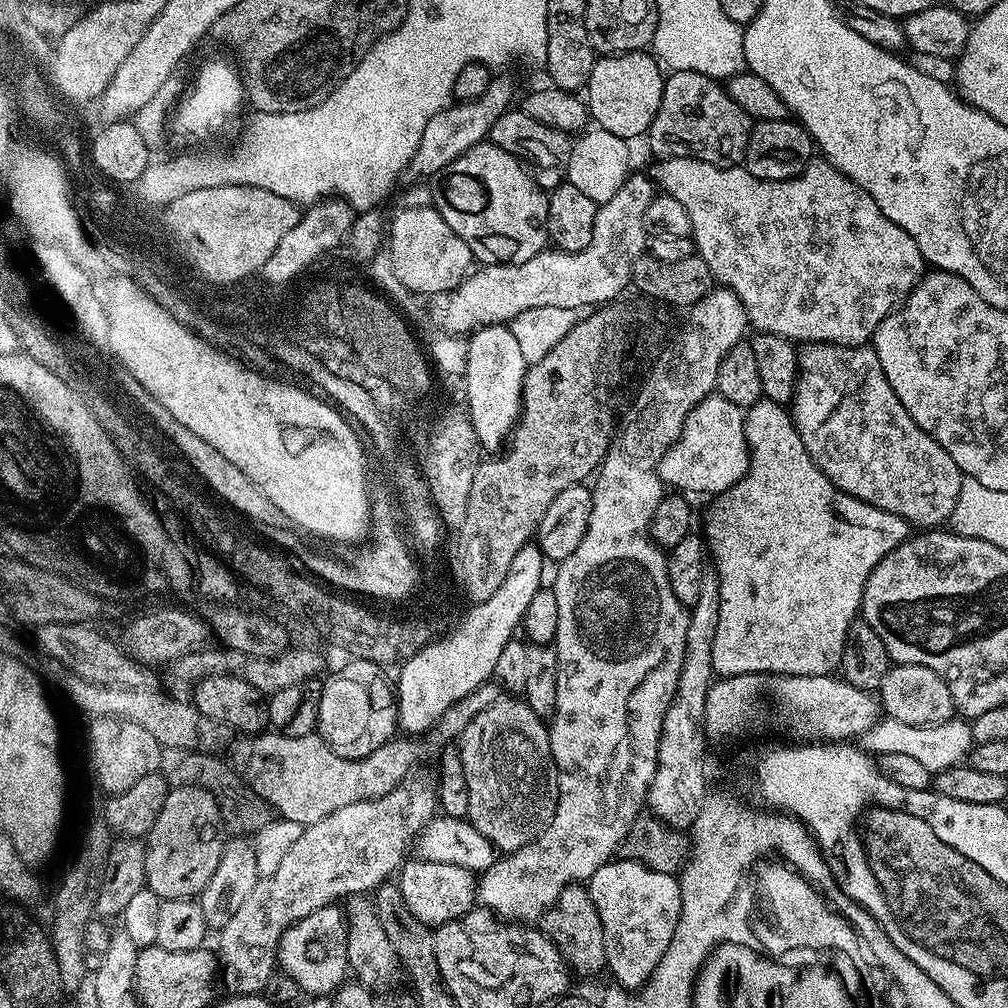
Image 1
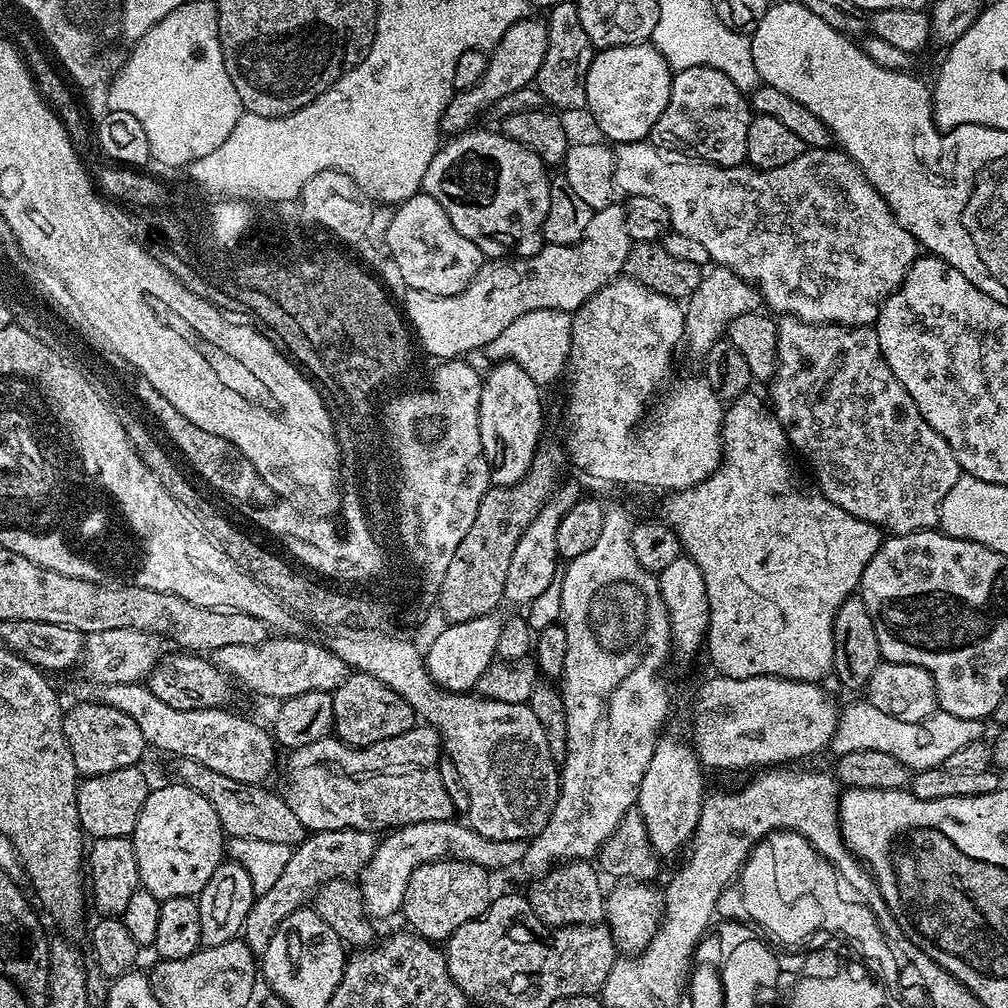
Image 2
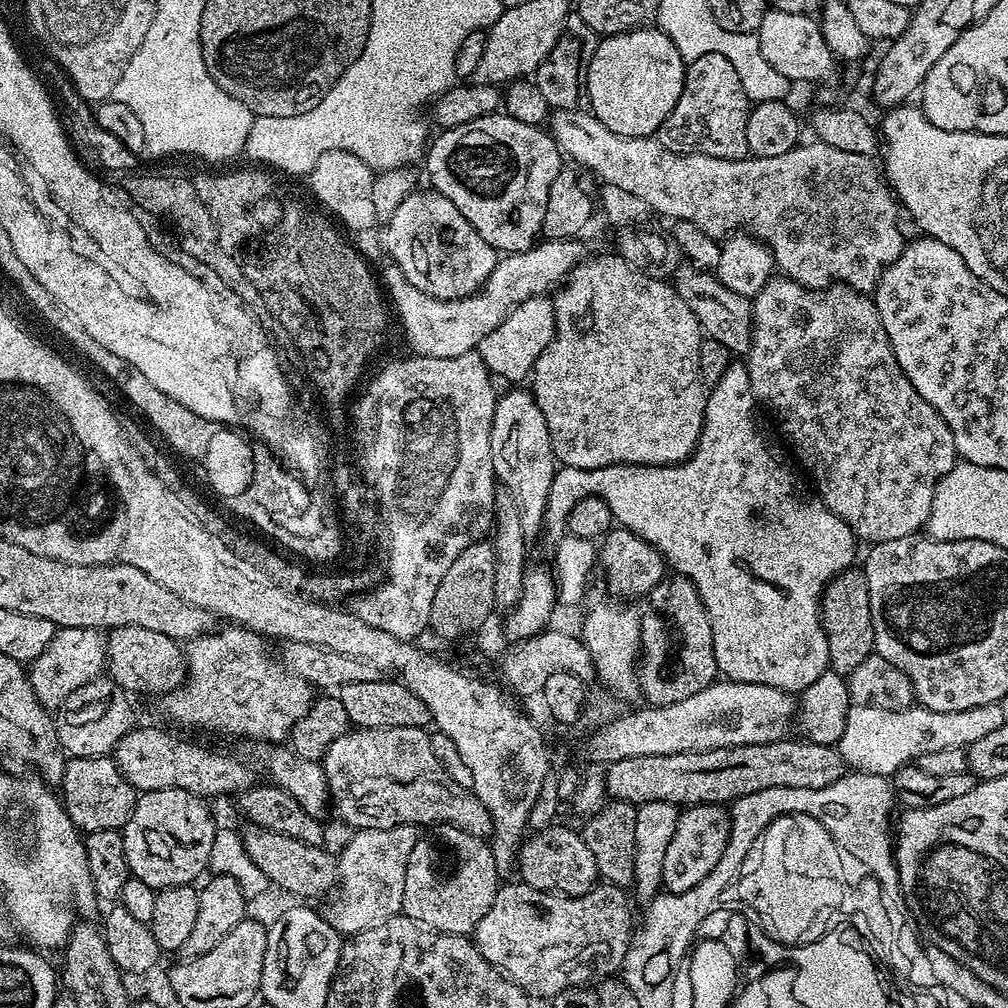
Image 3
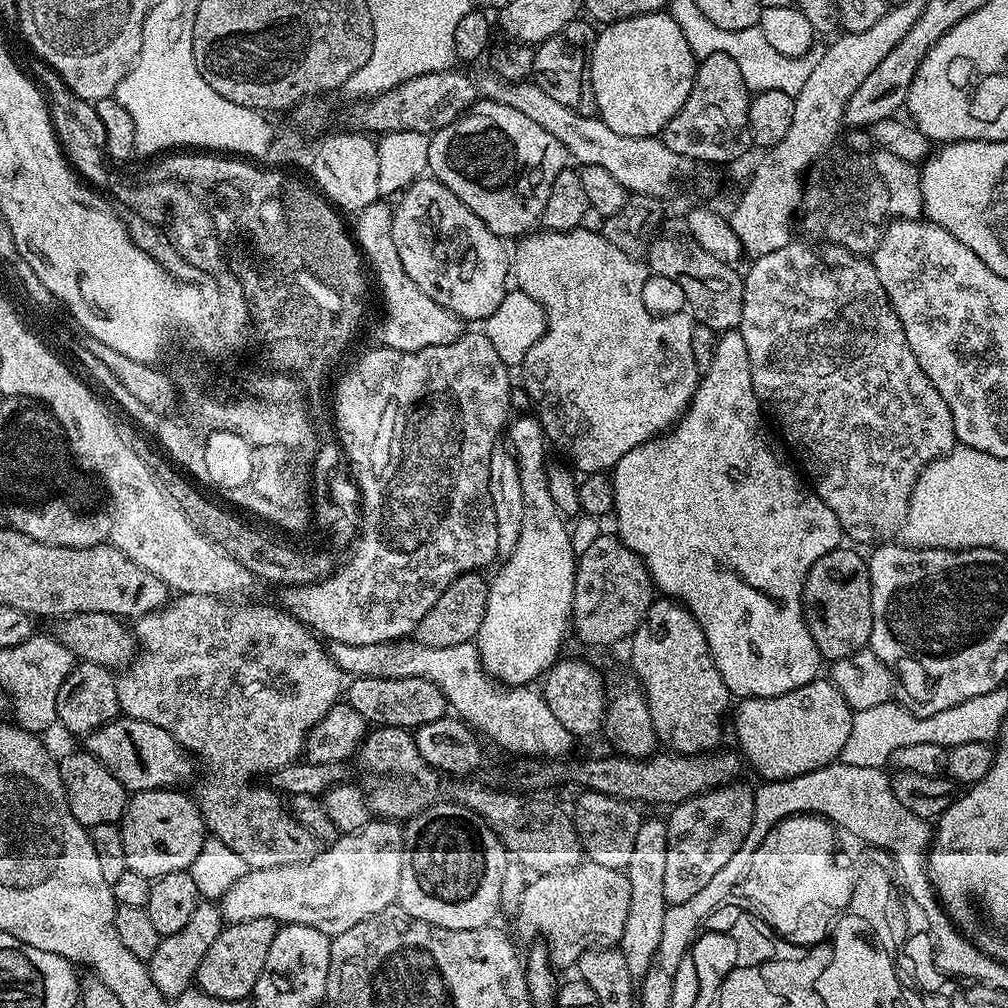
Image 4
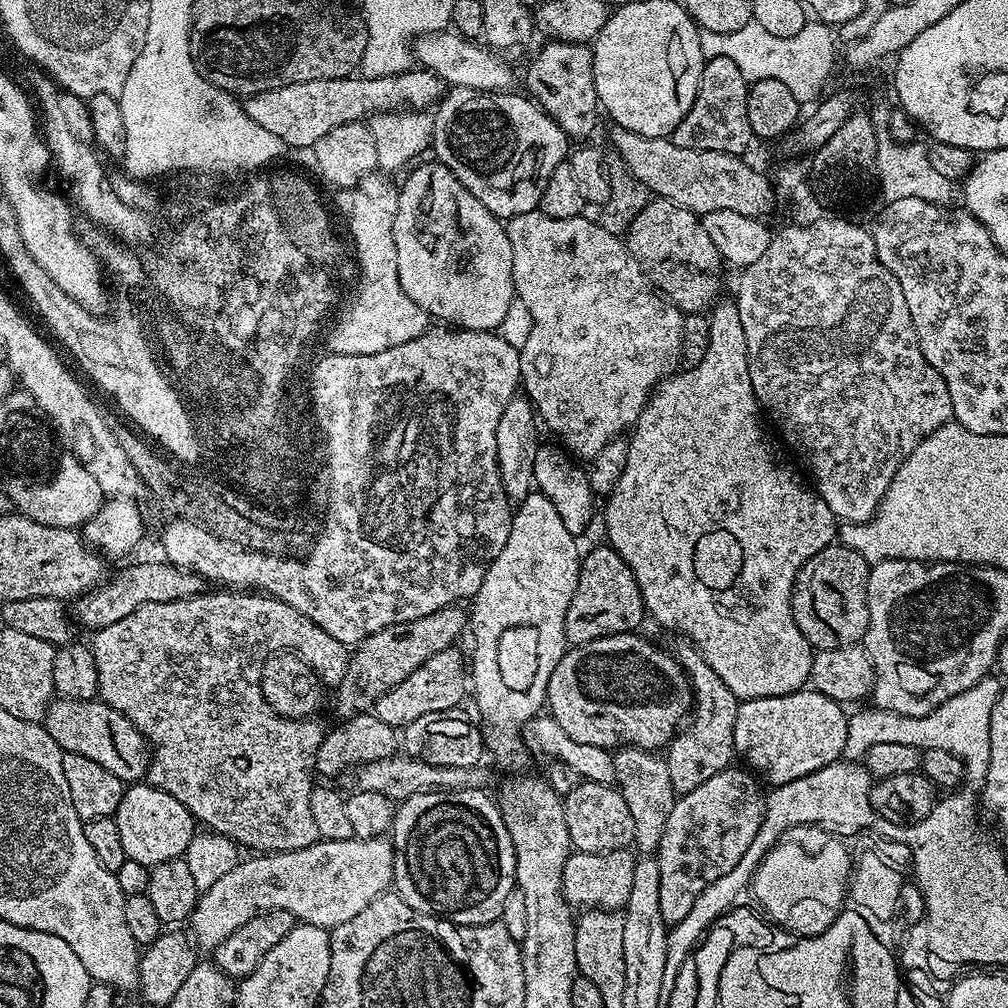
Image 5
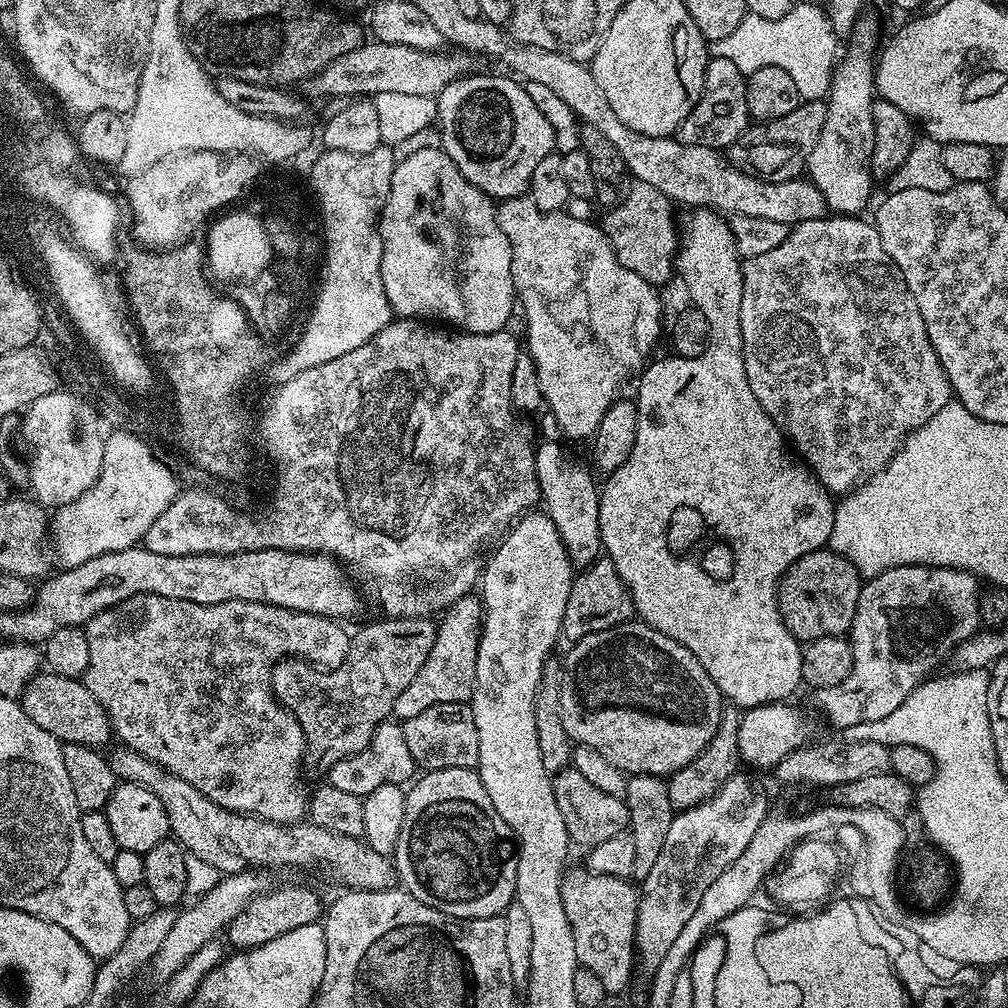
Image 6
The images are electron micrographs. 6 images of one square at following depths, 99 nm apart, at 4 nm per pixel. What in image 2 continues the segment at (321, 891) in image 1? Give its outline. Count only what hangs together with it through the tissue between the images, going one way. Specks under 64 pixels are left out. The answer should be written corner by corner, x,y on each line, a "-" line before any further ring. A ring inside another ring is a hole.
343,828
313,832
301,844
295,845
290,862
286,862
286,870
282,870
282,878
278,878
278,882
274,882
274,887
266,890
266,894
257,896
250,914
246,914
242,938
248,943
250,950
257,954
264,953
274,930
278,930
278,926
287,916
305,907
326,882
359,877
370,862
377,843
375,831

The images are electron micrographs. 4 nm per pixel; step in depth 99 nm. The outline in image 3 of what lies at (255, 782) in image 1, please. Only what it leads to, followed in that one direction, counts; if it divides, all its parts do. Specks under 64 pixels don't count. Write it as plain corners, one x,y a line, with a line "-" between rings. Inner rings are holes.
356,728
337,738
324,752
322,761
328,783
331,807
349,824
349,829
386,830
403,824
447,826
466,830
481,838
492,832
492,819
482,802
469,789
463,788
447,773
443,762
434,756
431,738
424,728

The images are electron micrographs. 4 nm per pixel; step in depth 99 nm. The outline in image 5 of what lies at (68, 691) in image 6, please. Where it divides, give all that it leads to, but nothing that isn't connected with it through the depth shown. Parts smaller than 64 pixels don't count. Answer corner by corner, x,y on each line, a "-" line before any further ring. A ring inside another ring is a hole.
93,698
90,700
53,699
48,706
48,714
42,721
48,729
50,738
58,742
61,752
70,754
83,754
94,762
99,762
114,778
125,782
140,782
147,777
150,763
150,749
147,740
118,710
114,710
103,700

